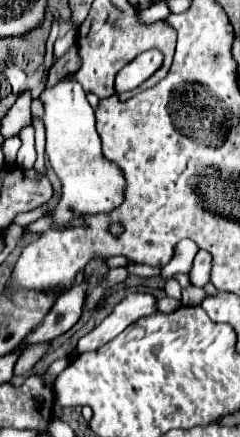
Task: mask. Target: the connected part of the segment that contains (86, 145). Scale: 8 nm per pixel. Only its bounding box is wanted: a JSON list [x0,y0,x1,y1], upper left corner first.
[27,80,125,232]

